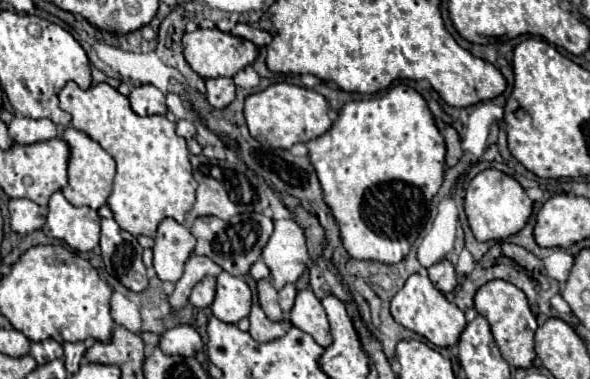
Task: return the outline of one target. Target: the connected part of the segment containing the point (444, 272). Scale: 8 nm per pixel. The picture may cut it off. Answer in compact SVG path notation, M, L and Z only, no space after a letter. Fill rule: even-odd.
M441 260L437 264L433 264L429 270L429 278L435 284L435 288L439 288L441 292L453 292L457 286L457 276L455 276L455 268L449 260Z

